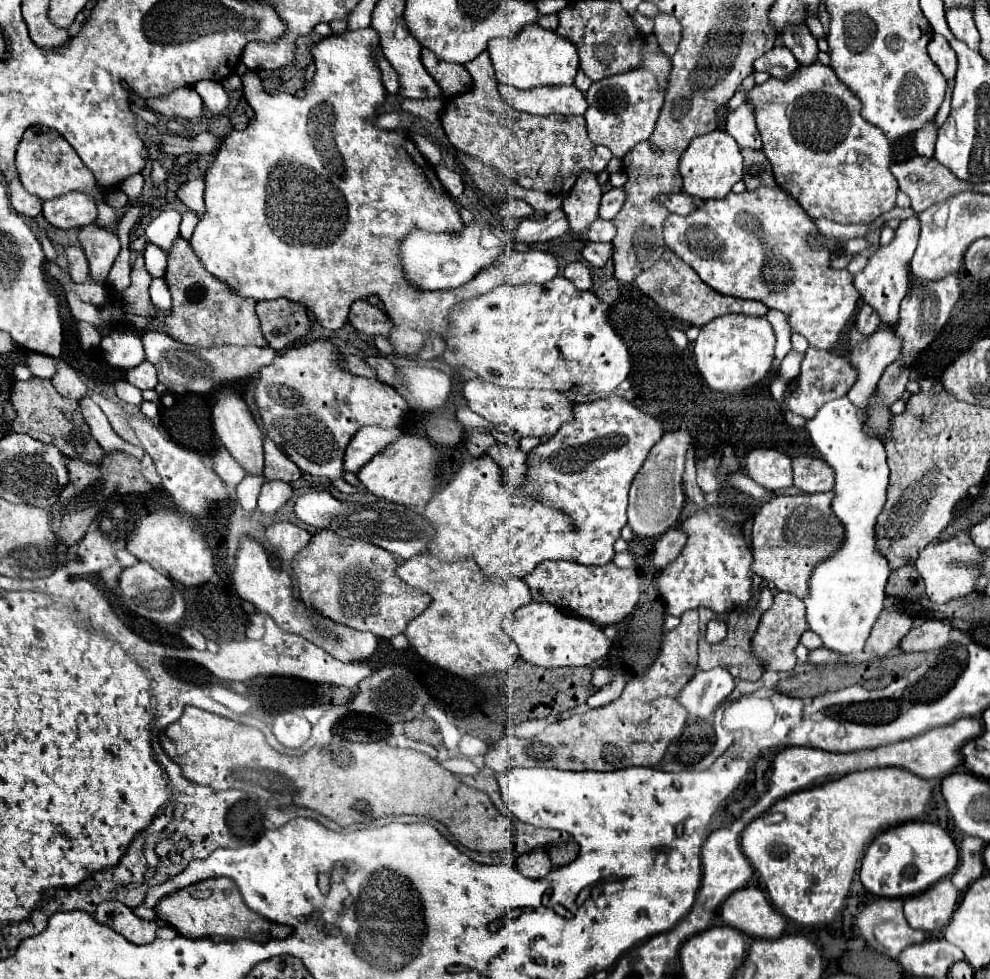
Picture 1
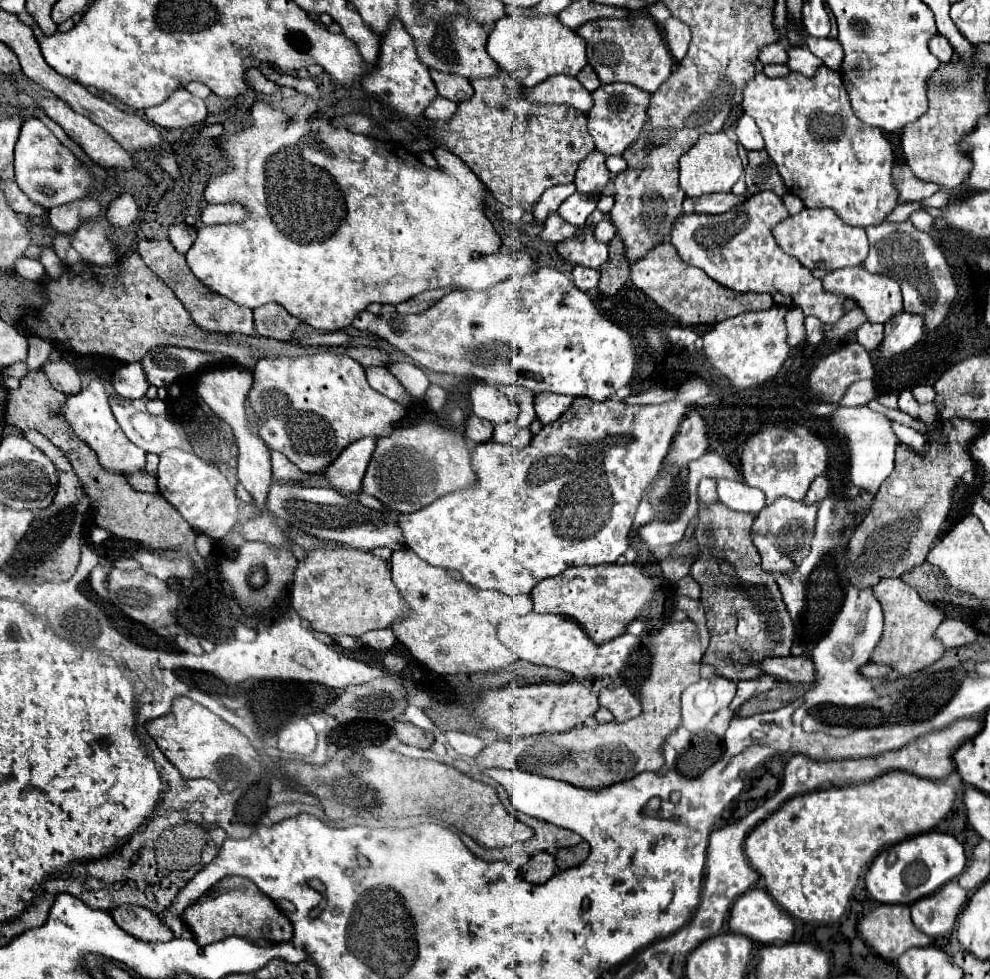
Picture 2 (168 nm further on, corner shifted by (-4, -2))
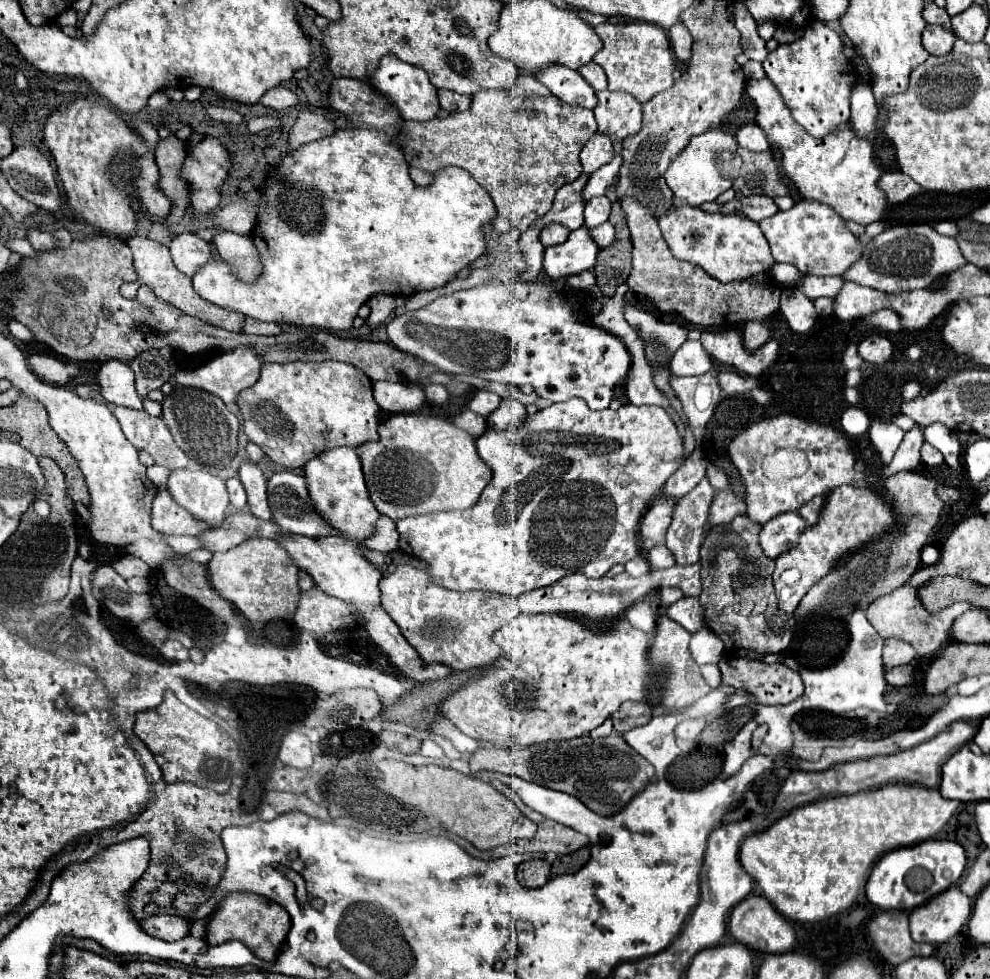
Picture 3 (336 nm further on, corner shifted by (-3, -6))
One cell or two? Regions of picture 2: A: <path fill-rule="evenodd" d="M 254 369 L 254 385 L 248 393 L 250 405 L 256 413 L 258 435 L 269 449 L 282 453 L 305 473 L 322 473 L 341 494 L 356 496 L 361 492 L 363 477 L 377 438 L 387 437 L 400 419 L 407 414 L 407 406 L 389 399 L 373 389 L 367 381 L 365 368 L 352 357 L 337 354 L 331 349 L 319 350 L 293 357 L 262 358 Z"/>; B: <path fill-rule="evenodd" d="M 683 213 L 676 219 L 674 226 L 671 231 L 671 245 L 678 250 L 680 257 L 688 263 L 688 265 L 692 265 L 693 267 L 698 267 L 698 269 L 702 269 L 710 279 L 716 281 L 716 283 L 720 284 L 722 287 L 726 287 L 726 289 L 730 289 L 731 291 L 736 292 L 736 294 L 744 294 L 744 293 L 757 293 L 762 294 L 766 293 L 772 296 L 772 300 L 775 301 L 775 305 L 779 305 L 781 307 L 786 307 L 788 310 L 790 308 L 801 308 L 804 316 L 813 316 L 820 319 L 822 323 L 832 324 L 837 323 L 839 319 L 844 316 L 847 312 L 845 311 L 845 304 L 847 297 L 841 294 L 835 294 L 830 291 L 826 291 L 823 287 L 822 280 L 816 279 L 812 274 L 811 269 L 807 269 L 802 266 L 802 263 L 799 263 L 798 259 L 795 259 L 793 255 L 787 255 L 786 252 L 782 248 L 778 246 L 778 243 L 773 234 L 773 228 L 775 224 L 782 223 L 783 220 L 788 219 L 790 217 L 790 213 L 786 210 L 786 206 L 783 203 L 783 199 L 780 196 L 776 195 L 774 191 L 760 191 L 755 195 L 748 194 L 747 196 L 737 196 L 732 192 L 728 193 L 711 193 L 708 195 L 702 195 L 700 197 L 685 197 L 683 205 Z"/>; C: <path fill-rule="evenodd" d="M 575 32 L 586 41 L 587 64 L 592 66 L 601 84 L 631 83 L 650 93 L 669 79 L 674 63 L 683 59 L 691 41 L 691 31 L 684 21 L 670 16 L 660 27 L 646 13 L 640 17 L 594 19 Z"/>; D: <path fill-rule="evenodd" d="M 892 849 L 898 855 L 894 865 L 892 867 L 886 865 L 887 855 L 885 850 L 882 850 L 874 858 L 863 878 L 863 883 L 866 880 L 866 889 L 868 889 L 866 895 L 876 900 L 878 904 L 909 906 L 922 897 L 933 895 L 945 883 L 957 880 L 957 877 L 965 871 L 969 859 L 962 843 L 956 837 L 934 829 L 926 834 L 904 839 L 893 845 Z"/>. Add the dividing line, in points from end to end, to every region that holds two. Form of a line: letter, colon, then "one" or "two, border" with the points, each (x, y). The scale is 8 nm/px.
A: two, border (376, 438), (371, 435), (358, 438), (348, 445), (322, 473)
B: two, border (745, 196), (732, 209), (724, 212), (683, 212)
C: two, border (661, 27), (664, 44), (675, 61)
D: one

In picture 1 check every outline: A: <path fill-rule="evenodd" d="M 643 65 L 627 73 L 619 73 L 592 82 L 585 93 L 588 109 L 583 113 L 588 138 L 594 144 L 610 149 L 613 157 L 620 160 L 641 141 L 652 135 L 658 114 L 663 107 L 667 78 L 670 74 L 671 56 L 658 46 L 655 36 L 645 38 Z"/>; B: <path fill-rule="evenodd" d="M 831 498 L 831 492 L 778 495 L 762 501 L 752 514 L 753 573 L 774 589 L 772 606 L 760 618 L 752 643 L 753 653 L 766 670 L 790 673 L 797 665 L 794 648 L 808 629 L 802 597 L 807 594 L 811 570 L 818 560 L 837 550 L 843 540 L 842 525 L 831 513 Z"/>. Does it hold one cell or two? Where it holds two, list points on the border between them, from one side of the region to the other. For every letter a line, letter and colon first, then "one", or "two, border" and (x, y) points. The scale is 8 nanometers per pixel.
A: one
B: two, border (774, 591), (783, 590), (791, 592), (801, 598)

